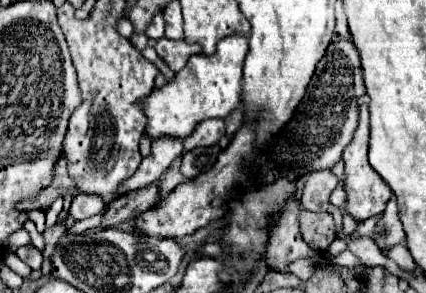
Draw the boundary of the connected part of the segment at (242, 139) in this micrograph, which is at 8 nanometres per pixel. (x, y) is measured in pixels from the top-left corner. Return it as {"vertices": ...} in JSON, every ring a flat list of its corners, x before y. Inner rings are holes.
{"vertices":[[337,36,335,42,329,44,327,54,321,58,321,62,317,64,317,70,307,86,307,92,303,96,303,100,299,102,297,110,293,112,293,118,263,146,257,146,257,120,247,120,235,134,235,138,231,140,231,144,219,154,213,170,207,170,205,174,199,174,197,178,177,186,169,198,161,200,155,208,143,212,143,216,137,222,135,232,145,234,145,236,157,236,157,238,179,238,179,236,187,236,193,234,195,230,207,226,209,222,221,220,227,216,229,212,229,200,235,200,239,196,239,192,249,192,253,190,253,186,257,184,271,184,279,172,295,172,297,176,305,176,309,172,315,170,327,170,333,168,339,160,341,160,341,152,343,148,351,142,353,132,357,128,357,118,359,118,359,98,365,94,365,84,363,84,363,70,361,70,361,60,357,54,357,48,353,44,351,38,343,38],[219,198,221,206,213,206,213,200]]}

